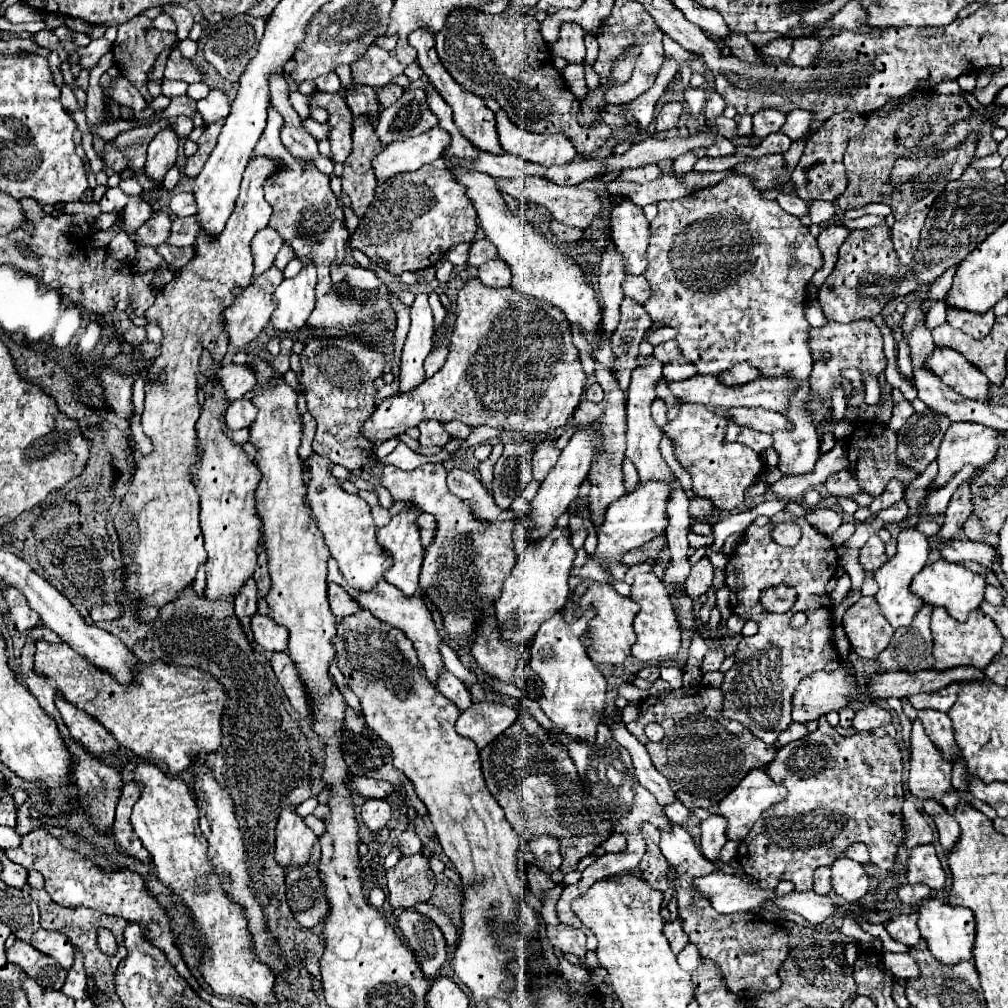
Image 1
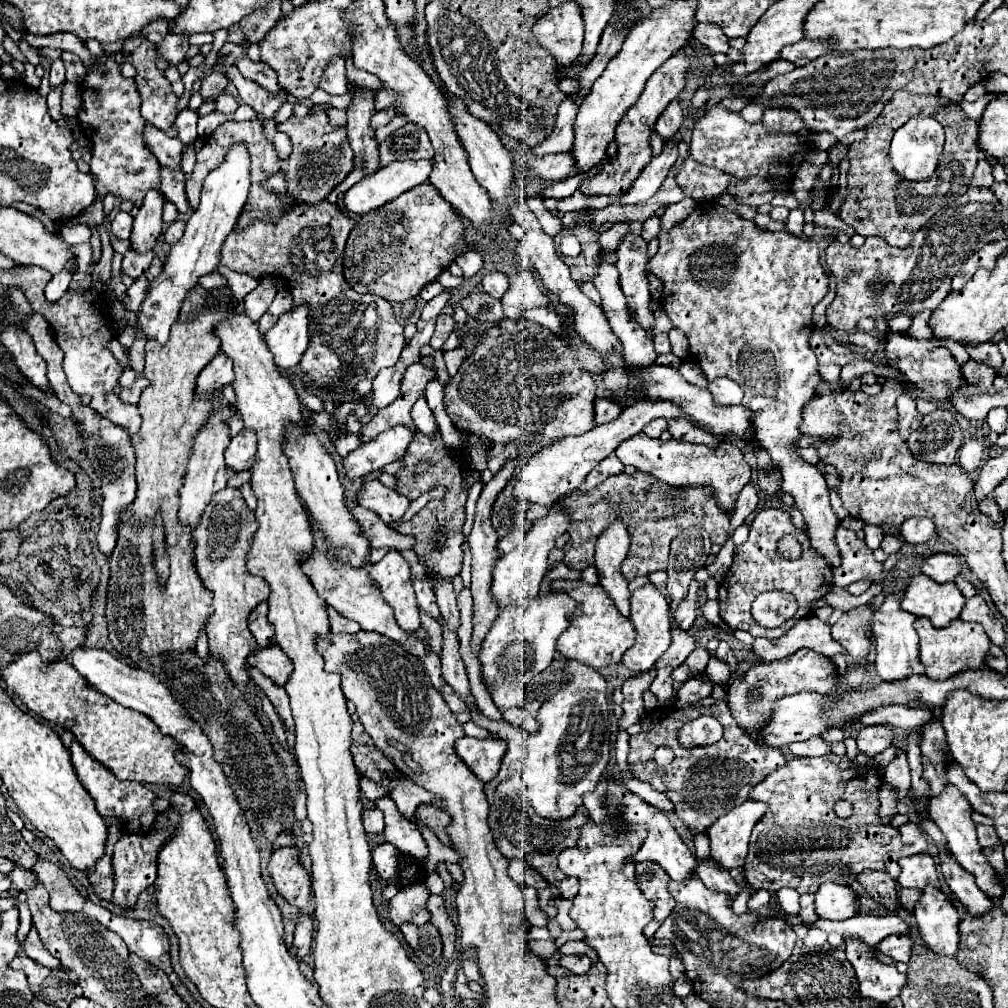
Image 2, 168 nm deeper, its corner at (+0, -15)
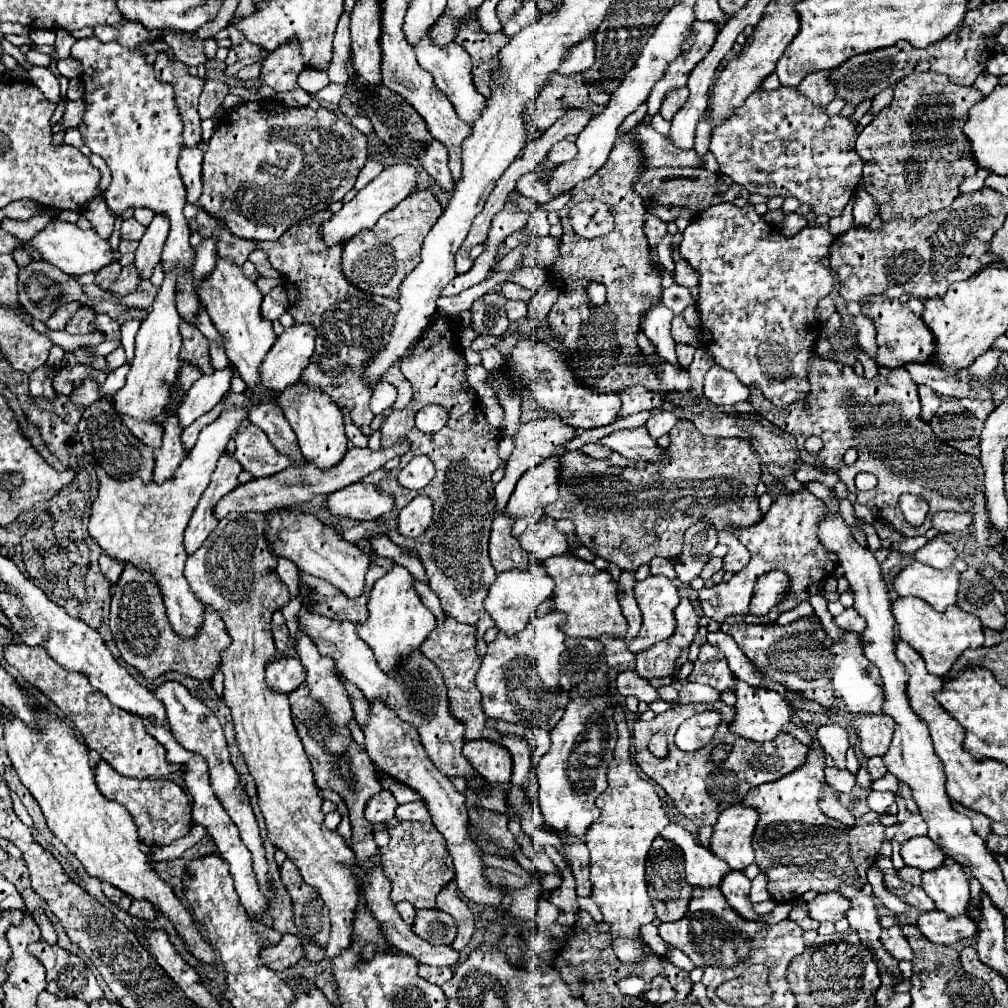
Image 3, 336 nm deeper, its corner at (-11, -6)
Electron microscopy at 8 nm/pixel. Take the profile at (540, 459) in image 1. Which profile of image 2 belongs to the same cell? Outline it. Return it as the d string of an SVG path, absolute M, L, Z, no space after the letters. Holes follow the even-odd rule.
M636 400L634 404L626 406L622 414L608 422L594 426L590 432L580 434L580 436L566 436L562 440L552 442L550 446L542 448L538 454L534 454L528 464L514 476L512 486L514 486L514 498L518 502L528 502L528 504L542 504L542 506L552 506L556 500L562 500L564 494L570 490L576 490L580 482L586 478L586 474L606 456L610 456L620 442L628 440L630 436L642 432L642 428L654 420L654 418L680 418L684 416L682 408L674 408L674 404L668 404L666 400Z

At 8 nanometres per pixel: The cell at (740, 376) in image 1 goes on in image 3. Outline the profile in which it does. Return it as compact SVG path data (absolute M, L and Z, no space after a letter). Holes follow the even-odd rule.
M713 365L705 375L705 397L715 405L735 405L749 399L749 387L725 367Z

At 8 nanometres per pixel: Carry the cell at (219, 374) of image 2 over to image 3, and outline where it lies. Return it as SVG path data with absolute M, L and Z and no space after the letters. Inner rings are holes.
M227 365L223 369L215 369L211 375L199 377L179 405L179 413L177 413L179 423L183 427L187 427L197 417L207 413L229 391L233 373L235 373L235 369L231 365Z

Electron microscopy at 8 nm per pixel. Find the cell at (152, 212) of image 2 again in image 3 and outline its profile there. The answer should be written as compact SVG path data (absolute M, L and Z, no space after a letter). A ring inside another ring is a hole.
M155 215L149 227L145 229L145 235L139 241L139 247L135 251L135 267L139 269L143 279L149 279L153 267L159 263L167 233L169 233L167 215Z

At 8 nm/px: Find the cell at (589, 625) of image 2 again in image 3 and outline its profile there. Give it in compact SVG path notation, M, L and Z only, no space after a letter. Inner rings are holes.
M555 555L543 561L545 571L553 577L555 589L555 611L567 615L561 629L567 637L593 637L599 639L601 635L625 635L627 633L627 619L621 613L617 601L617 583L611 579L607 571L597 569L593 563L585 563L575 555Z

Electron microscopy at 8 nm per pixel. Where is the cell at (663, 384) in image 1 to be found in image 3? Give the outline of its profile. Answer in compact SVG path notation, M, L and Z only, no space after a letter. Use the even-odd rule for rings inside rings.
M679 419L677 425L671 429L671 445L667 461L659 467L647 465L645 471L629 471L617 469L607 461L593 459L581 451L567 451L561 449L561 495L555 503L545 507L545 515L553 519L571 519L575 523L577 543L591 549L595 557L603 557L609 563L615 563L621 569L635 571L641 565L647 565L653 557L673 559L683 549L683 533L701 519L715 523L719 531L719 541L729 547L727 555L723 557L723 569L737 573L749 561L749 551L739 543L739 527L751 527L759 523L761 511L759 501L755 499L755 487L761 479L761 465L751 451L747 439L739 437L705 437L689 419Z

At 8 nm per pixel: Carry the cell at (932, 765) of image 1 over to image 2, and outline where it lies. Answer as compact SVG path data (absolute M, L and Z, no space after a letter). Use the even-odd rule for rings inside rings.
M946 786L940 796L932 798L932 820L944 832L948 840L948 848L952 850L956 862L976 878L976 884L984 894L988 894L990 898L1000 898L1006 884L998 878L996 870L990 866L990 862L982 854L982 846L978 846L978 838L976 838L976 824L972 822L970 814L972 814L972 806L954 786Z

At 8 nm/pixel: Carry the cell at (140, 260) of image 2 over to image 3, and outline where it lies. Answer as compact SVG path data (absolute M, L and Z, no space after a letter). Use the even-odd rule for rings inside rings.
M125 265L119 279L109 287L113 293L117 295L127 295L127 293L133 293L139 285L139 271L135 271L135 265Z

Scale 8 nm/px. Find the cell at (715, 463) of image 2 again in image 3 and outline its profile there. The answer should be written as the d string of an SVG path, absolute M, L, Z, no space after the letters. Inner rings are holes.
M645 427L635 429L621 429L613 431L611 435L603 437L601 443L631 461L645 461L645 463L661 463L667 457L667 449L661 449L651 435L647 435Z

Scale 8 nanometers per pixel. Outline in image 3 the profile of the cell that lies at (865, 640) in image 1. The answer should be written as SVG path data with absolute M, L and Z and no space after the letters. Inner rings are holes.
M853 607L845 609L839 617L835 617L835 623L837 623L841 629L853 631L853 633L857 633L857 635L861 635L861 633L863 633L863 627L865 627L863 617L861 617Z

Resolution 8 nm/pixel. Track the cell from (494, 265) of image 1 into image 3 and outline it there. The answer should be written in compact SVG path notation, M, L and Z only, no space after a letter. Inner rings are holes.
M485 293L483 297L479 297L473 307L471 313L473 315L473 323L475 327L483 333L483 335L503 335L509 327L509 319L505 313L505 303L507 299L499 293Z

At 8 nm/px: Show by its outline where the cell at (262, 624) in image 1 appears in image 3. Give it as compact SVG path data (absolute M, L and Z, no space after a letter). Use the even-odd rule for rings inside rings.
M293 655L275 659L267 665L267 683L271 689L279 693L285 693L285 695L291 693L303 683L303 679L305 679L305 669L301 661Z

